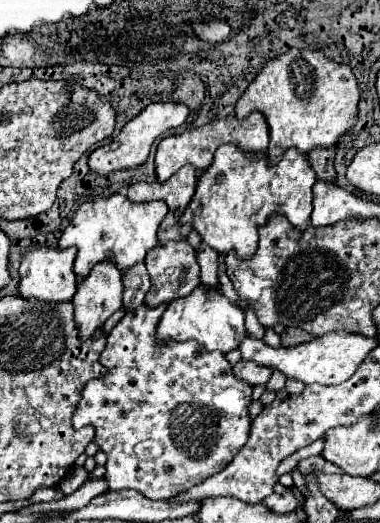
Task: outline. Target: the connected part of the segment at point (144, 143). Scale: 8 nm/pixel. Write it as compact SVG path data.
M168 102L168 104L150 104L136 118L132 118L110 144L96 148L88 156L88 168L90 168L90 172L106 176L110 172L142 166L146 162L148 154L150 154L150 148L152 148L156 136L164 134L166 130L174 130L174 128L182 126L186 122L186 116L188 116L188 108L184 104L172 104L172 102Z

